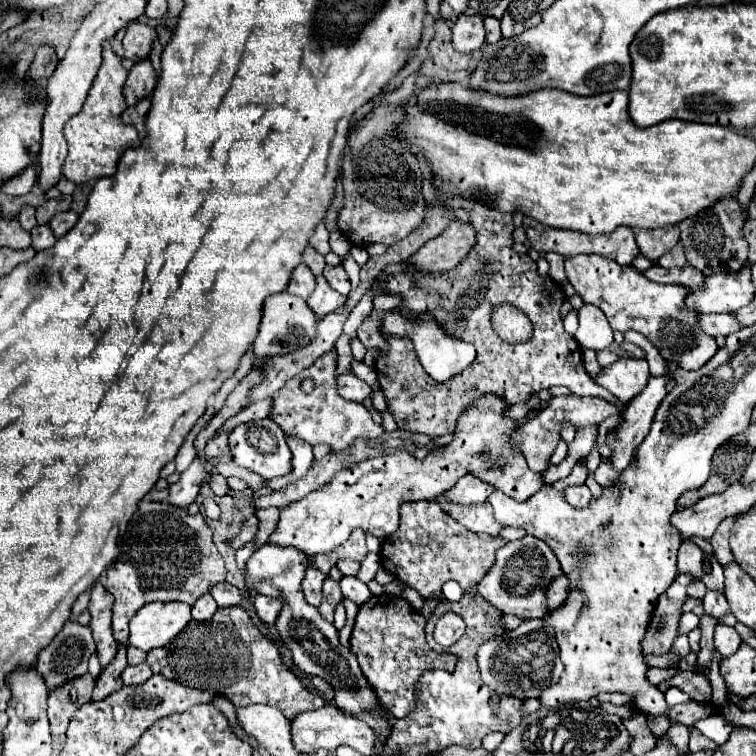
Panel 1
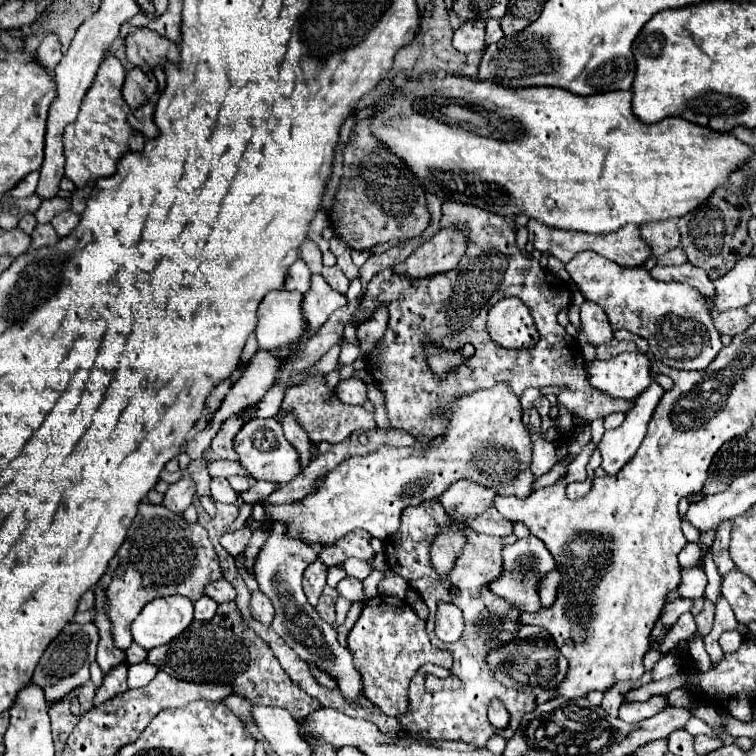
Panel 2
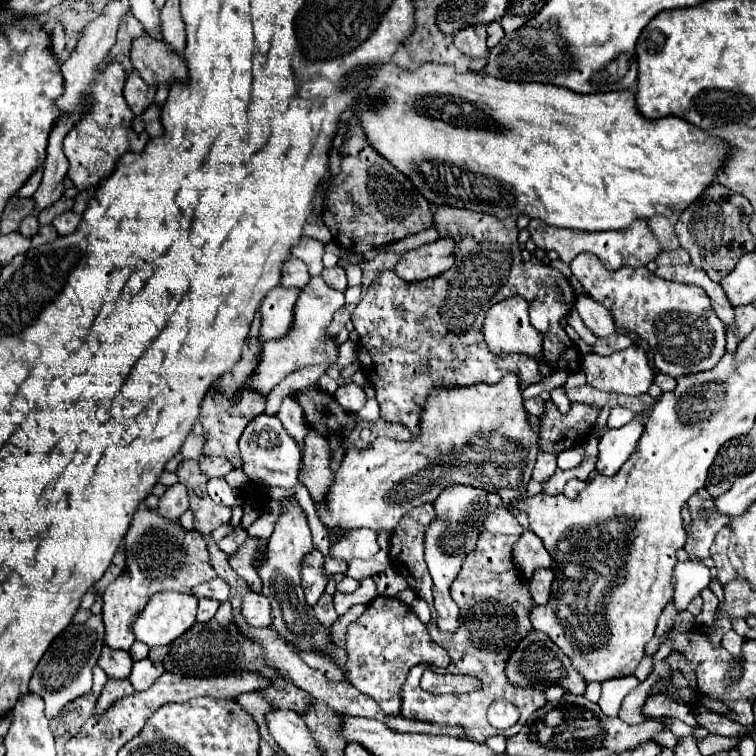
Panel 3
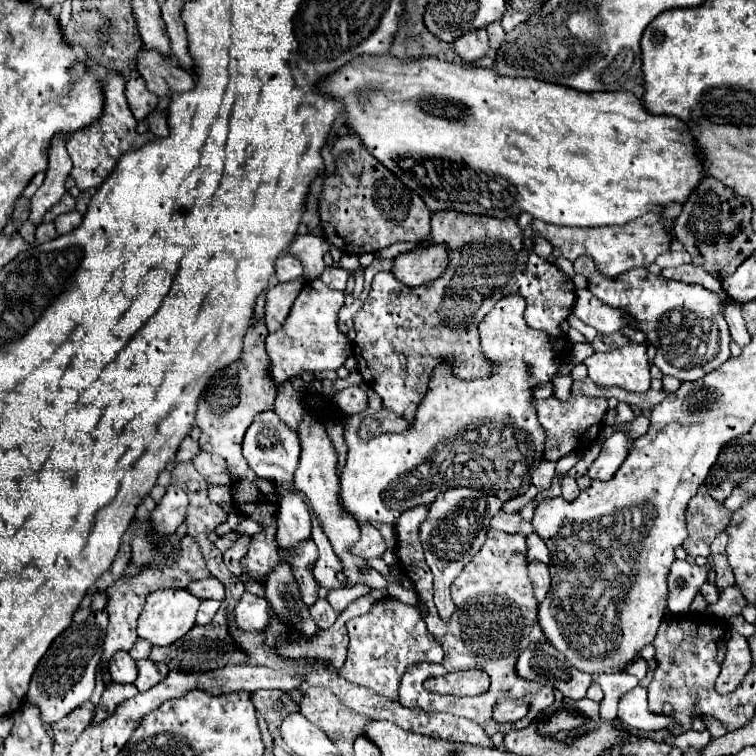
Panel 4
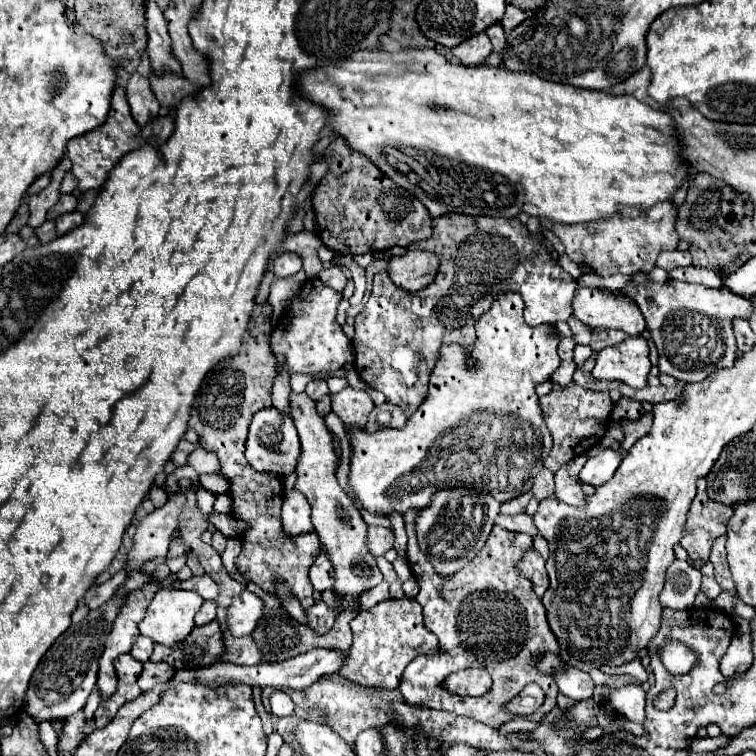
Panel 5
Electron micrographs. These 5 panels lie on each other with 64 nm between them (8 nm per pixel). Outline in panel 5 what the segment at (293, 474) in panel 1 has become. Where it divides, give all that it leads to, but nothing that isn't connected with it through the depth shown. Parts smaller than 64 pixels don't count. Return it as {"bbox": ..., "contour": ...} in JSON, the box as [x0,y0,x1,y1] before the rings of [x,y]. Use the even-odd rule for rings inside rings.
{"bbox":[272,372,290,416],"contour":[[[282,372],[280,376],[274,378],[274,388],[272,388],[272,404],[278,412],[290,416],[290,376]]]}

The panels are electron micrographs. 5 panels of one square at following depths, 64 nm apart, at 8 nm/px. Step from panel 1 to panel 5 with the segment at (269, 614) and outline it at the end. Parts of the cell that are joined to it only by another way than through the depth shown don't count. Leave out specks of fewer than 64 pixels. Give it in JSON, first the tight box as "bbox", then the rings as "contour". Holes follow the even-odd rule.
{"bbox":[228,592,262,636],"contour":[[[242,592],[232,600],[228,608],[228,626],[234,636],[246,636],[254,632],[258,626],[258,618],[262,618],[262,600],[252,592]]]}

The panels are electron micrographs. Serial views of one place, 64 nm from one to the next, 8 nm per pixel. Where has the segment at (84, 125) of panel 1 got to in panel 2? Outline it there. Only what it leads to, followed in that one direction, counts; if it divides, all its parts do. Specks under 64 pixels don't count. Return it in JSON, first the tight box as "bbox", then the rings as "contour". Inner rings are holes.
{"bbox":[64,52,132,188],"contour":[[[106,52],[106,58],[98,68],[94,84],[82,102],[78,118],[70,122],[64,130],[66,178],[70,178],[76,188],[82,188],[90,180],[112,176],[116,170],[116,162],[128,152],[132,126],[126,122],[126,114],[130,112],[130,108],[122,98],[124,76],[126,70],[122,62],[112,52]]]}

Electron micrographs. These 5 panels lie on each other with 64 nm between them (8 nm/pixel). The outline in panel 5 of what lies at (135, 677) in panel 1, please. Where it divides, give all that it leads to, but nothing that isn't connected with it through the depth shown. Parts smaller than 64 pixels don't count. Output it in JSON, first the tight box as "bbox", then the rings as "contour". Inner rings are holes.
{"bbox":[138,662,174,692],"contour":[[[144,662],[142,664],[142,674],[138,676],[138,686],[142,688],[142,692],[152,690],[156,684],[164,684],[172,678],[174,668],[168,664],[154,664],[154,662]]]}

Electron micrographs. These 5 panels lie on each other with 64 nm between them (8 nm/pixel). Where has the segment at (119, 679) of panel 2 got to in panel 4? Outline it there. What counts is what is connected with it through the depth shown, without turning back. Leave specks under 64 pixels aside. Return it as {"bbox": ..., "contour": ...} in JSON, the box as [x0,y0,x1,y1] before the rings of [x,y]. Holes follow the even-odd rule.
{"bbox":[94,682,138,722],"contour":[[[110,682],[110,686],[104,688],[102,700],[100,700],[98,708],[96,708],[94,722],[102,722],[104,718],[108,718],[120,702],[124,702],[126,698],[132,698],[134,694],[138,694],[138,690],[136,690],[134,684],[116,684],[116,682]]]}

